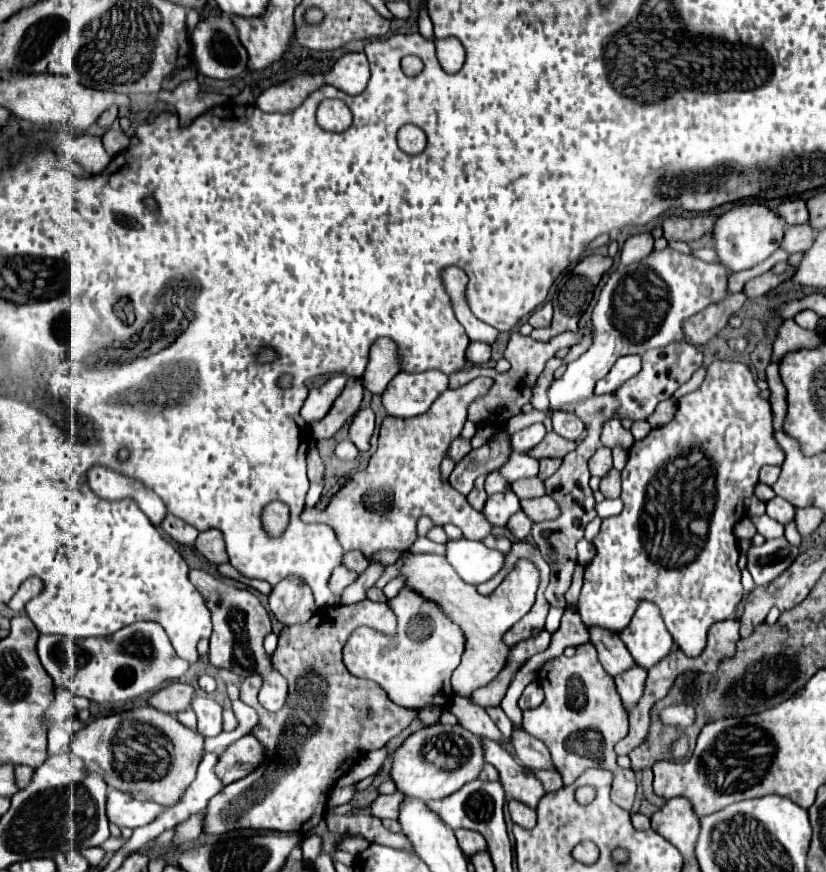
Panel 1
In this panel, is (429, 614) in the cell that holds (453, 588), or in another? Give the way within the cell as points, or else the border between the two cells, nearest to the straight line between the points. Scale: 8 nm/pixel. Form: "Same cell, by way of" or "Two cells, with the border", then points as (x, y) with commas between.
Two cells, with the border (421, 595), (427, 598), (427, 601), (434, 601), (437, 605), (440, 605), (444, 612), (450, 616), (451, 620)

